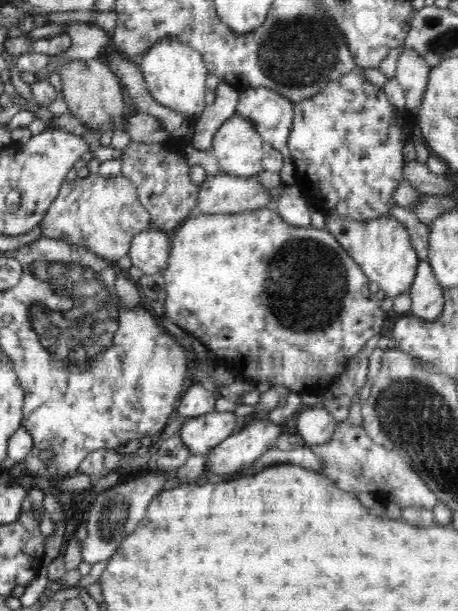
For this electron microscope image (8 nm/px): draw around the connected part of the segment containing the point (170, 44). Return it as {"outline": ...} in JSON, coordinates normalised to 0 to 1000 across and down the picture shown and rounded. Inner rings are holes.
{"outline":[[[358,62],[306,93],[303,108],[323,147],[341,167],[378,182],[402,185],[413,195],[441,188],[450,175],[445,155],[454,115],[439,87],[410,72]]]}

